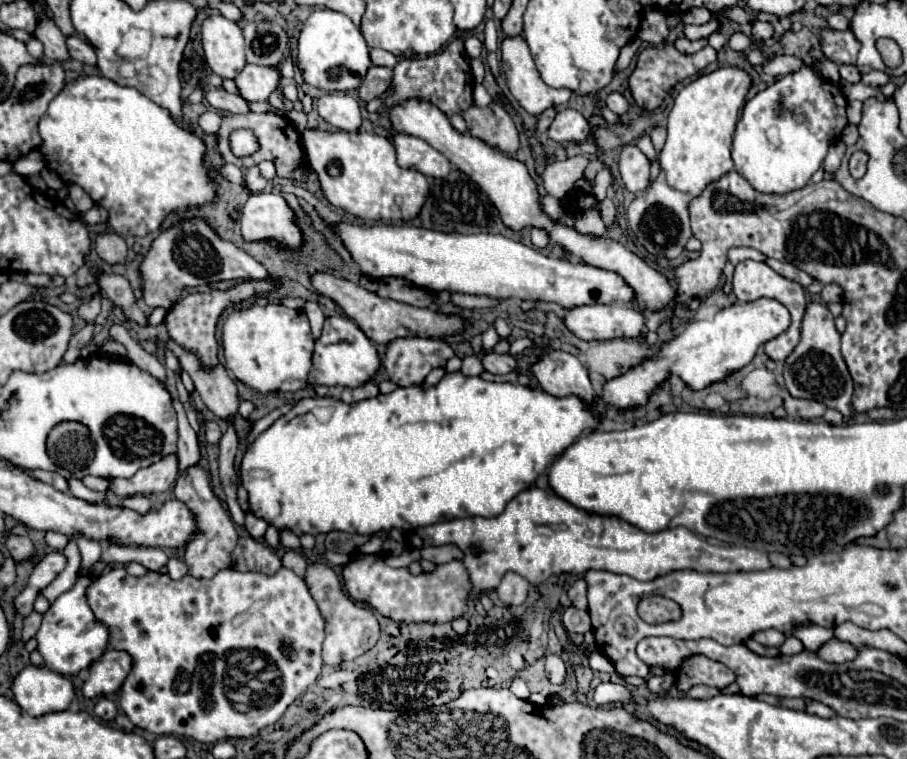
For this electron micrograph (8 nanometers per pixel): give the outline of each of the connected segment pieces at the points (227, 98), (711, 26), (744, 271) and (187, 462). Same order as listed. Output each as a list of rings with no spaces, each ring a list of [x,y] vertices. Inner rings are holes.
[[[214,88],[214,90],[208,90],[206,92],[206,100],[212,108],[216,110],[222,110],[222,112],[234,112],[234,114],[240,114],[240,112],[248,112],[248,104],[242,96],[234,96],[234,94],[228,94],[226,90],[222,88]]]
[[[712,18],[704,26],[686,26],[684,28],[684,34],[686,34],[688,40],[700,40],[700,38],[708,38],[710,34],[718,32],[718,28],[720,28],[720,20],[718,18]]]
[[[746,260],[736,266],[732,292],[738,302],[772,298],[780,304],[788,304],[788,308],[804,308],[802,304],[806,304],[804,288],[800,284],[776,274],[764,262],[754,260]]]
[[[174,400],[174,408],[178,412],[178,460],[180,460],[180,472],[186,472],[190,466],[196,466],[200,462],[200,446],[198,446],[198,436],[188,424],[186,410],[182,402]]]

